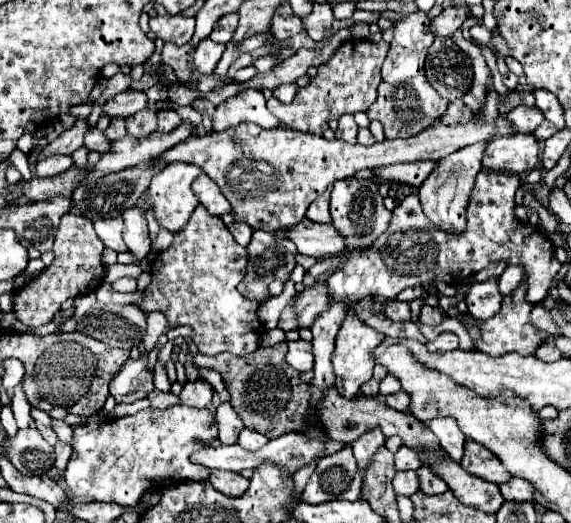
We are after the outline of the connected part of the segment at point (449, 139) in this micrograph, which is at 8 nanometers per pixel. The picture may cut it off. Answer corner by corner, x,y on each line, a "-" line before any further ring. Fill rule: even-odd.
501,116
501,120
495,120
493,124
435,124
413,138
361,146
347,144
343,140
329,142
323,136
295,132
285,126
263,130
257,124
247,122
209,136
191,136
163,152
159,158
165,162
187,162
199,166
217,182
225,198
231,202
231,216
235,220
249,224
253,230
275,232
299,224
305,218
309,204
321,192
325,192
329,184
351,178
359,170
371,170
397,162
441,160
469,144
511,134
515,134
513,126
505,120
505,116
-
251,160
265,160
267,164
251,164

